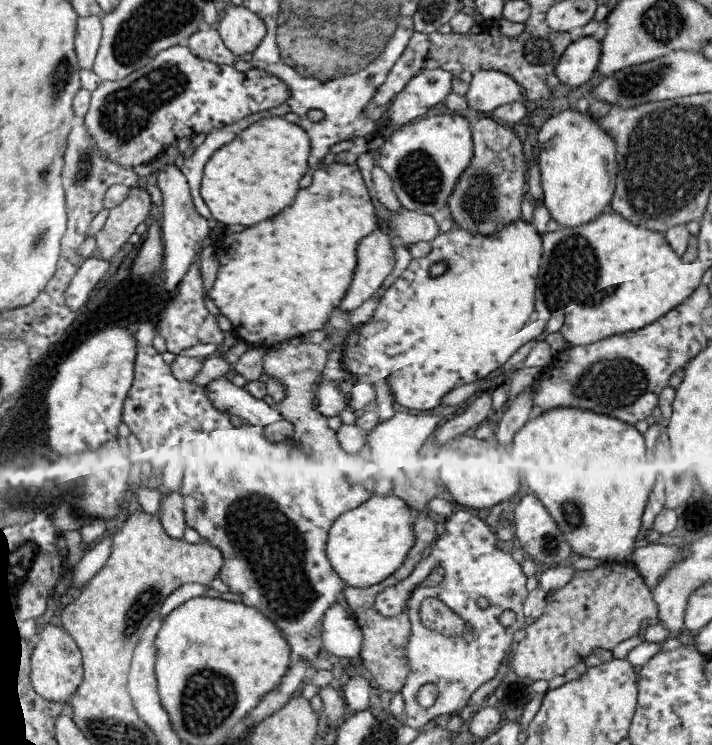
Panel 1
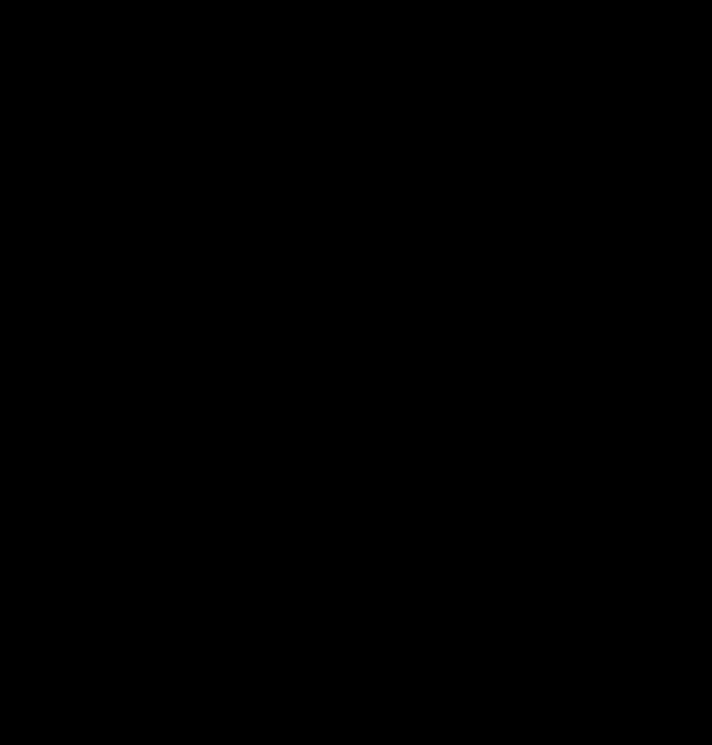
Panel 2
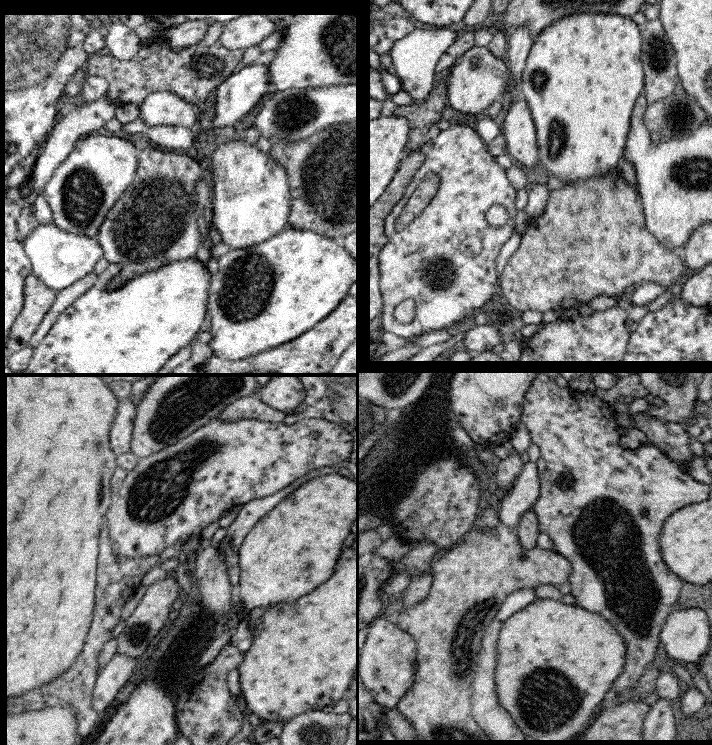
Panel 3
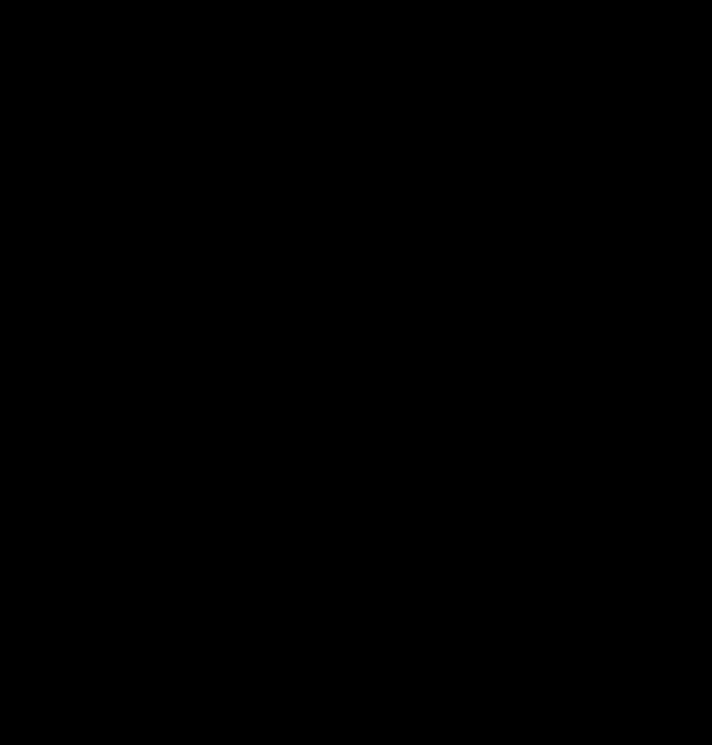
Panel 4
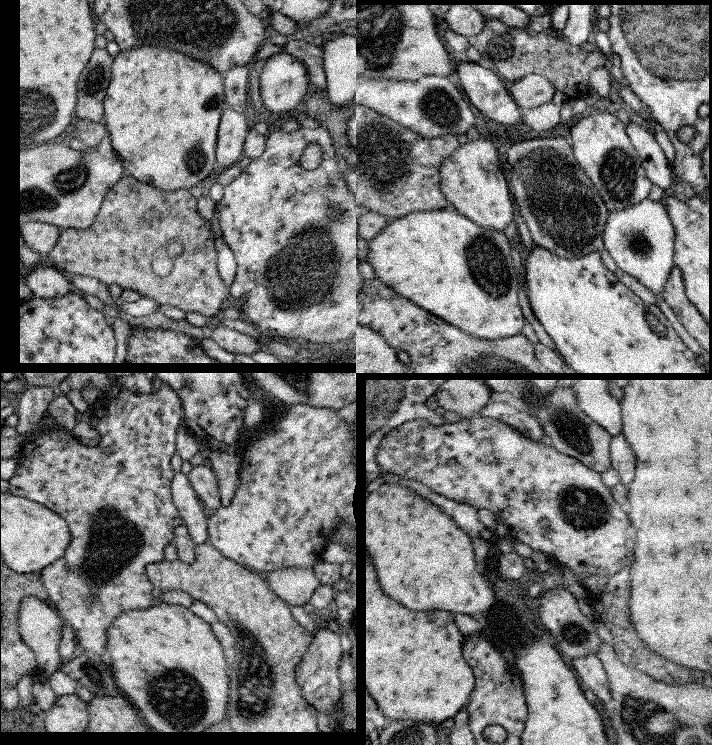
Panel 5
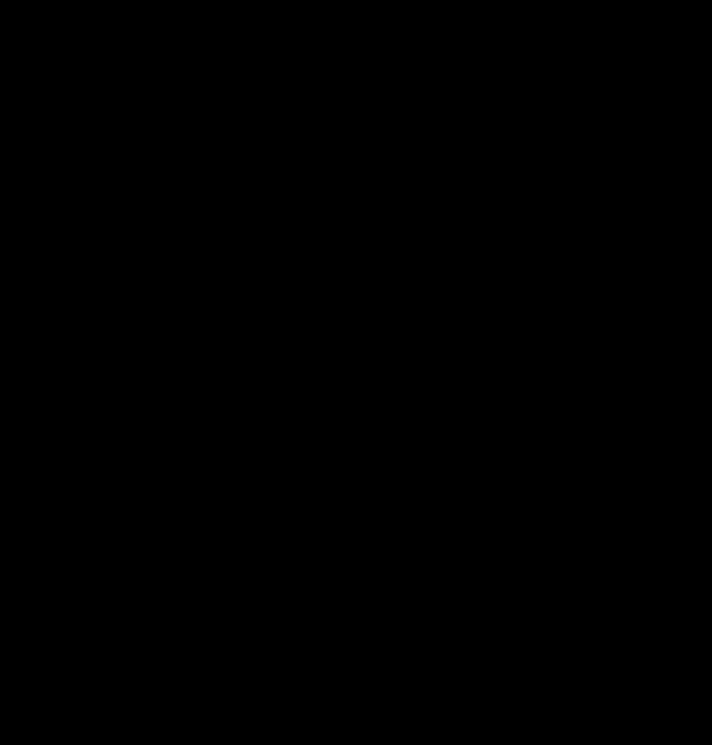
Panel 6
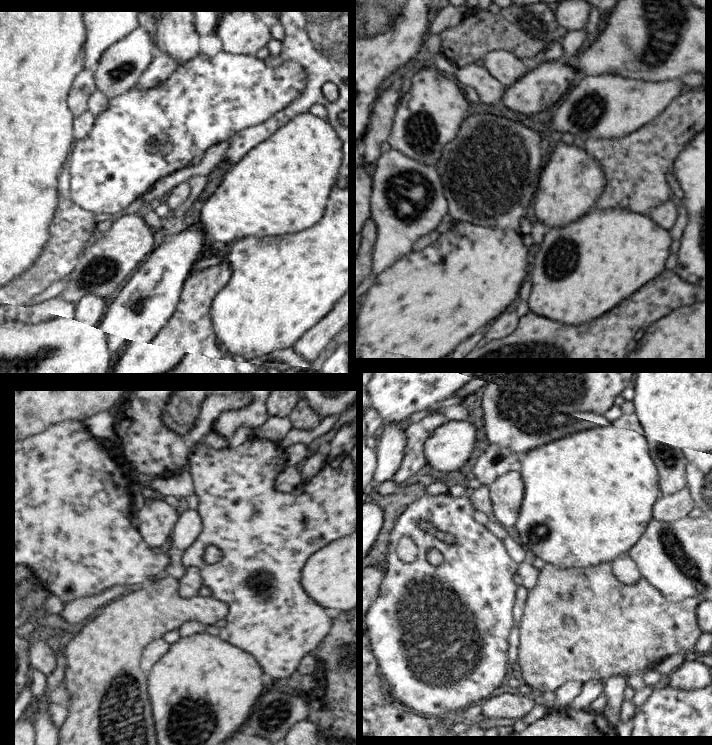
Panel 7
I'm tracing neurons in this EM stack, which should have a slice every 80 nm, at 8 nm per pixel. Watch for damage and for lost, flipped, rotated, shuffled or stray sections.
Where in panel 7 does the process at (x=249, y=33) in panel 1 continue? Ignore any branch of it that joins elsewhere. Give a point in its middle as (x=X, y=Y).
(x=243, y=33)

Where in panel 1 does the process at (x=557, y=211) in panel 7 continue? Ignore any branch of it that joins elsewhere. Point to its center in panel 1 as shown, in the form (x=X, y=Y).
(x=576, y=163)

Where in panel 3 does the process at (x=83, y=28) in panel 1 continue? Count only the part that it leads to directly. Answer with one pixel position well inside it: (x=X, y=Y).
(x=122, y=436)

